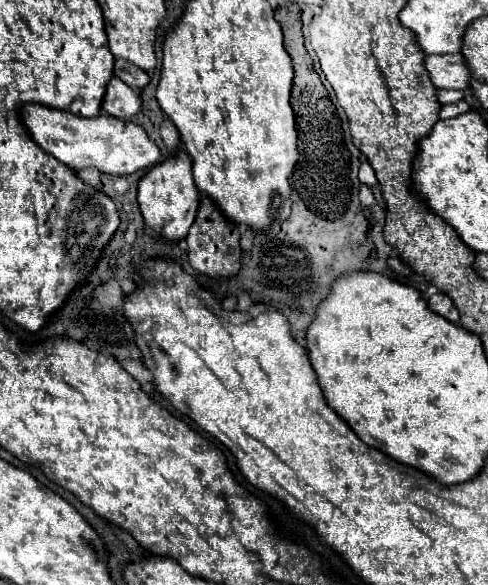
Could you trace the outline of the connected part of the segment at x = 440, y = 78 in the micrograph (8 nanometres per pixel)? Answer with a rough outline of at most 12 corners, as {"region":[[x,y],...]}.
{"region":[[428,54],[424,66],[438,90],[468,90],[462,54]]}

